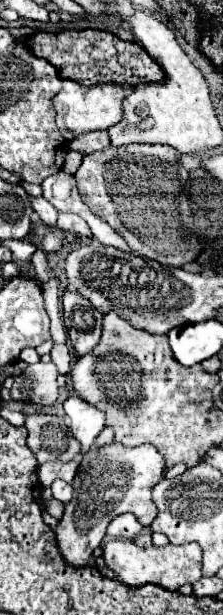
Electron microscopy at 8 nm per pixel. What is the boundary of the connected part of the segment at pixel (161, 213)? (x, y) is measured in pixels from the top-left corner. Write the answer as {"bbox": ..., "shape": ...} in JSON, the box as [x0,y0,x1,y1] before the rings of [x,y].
{"bbox":[75,144,201,268],"shape":[[[129,144],[129,146],[107,146],[105,150],[101,152],[93,152],[89,156],[85,156],[81,168],[77,170],[75,174],[75,180],[77,180],[77,188],[81,192],[81,198],[83,202],[89,206],[89,210],[93,214],[97,214],[99,218],[103,218],[105,222],[109,222],[117,234],[121,234],[129,244],[131,244],[131,252],[137,254],[137,256],[145,256],[149,260],[155,260],[163,266],[169,266],[169,268],[181,268],[183,264],[189,264],[189,262],[195,262],[201,254],[201,244],[199,244],[199,238],[195,234],[195,224],[193,224],[193,212],[189,208],[189,192],[187,192],[187,184],[189,184],[189,172],[181,166],[181,154],[175,150],[175,148],[169,148],[169,146],[151,146],[151,144]]]}

